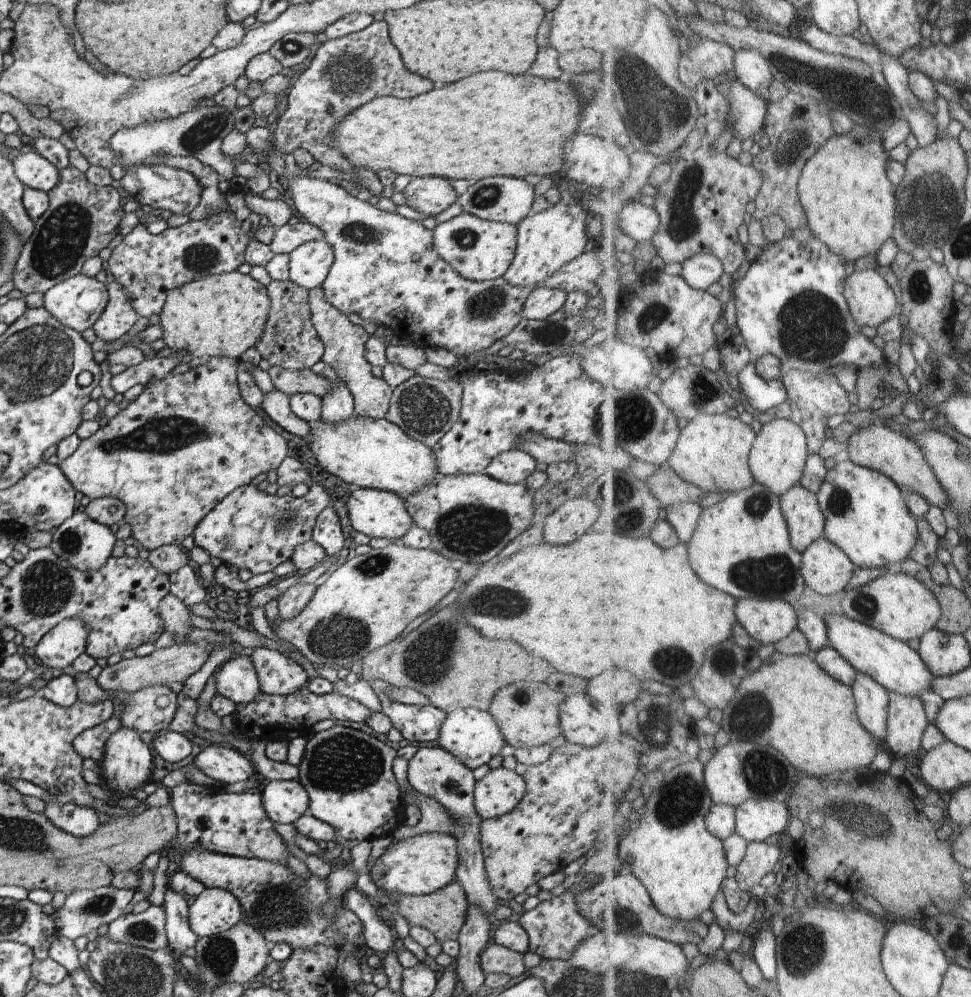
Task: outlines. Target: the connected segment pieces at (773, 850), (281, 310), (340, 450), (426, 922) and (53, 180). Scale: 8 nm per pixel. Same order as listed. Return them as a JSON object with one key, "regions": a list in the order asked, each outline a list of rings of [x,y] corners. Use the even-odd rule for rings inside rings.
{"regions":[[[[754,841],[749,846],[744,862],[738,867],[737,878],[744,888],[760,886],[762,880],[776,870],[776,864],[782,860],[784,850],[764,841]]],[[[271,281],[267,286],[270,306],[265,322],[264,332],[259,336],[255,348],[261,358],[268,360],[272,366],[285,369],[311,369],[323,353],[323,342],[315,331],[309,309],[309,290],[295,282]]],[[[352,414],[337,423],[320,418],[311,424],[307,441],[318,464],[353,487],[390,491],[405,498],[439,474],[432,449],[410,438],[386,418],[373,419]]],[[[458,879],[427,895],[400,895],[396,898],[398,912],[406,918],[409,926],[429,930],[440,943],[457,940],[461,926],[465,923],[467,904],[467,896]]],[[[23,149],[12,163],[16,178],[25,187],[48,192],[59,181],[59,169],[34,149]]]]}

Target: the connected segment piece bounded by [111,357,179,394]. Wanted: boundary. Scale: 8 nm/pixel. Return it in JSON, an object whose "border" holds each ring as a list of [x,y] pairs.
{"border":[[[156,357],[144,359],[138,365],[128,367],[124,372],[111,378],[111,386],[117,393],[126,392],[132,386],[149,386],[153,381],[159,381],[170,376],[173,368],[179,364],[178,357]]]}

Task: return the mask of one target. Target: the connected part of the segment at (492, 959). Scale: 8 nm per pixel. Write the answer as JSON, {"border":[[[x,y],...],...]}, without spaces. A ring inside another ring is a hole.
{"border":[[[492,942],[481,953],[480,966],[487,975],[488,973],[504,973],[514,976],[522,976],[527,968],[524,966],[523,954],[511,948],[497,945]]]}

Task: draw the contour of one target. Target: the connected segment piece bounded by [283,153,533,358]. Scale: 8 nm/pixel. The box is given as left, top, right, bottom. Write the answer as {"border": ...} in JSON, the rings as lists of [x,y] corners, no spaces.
{"border":[[[292,153],[283,155],[283,158],[285,178],[289,182],[296,210],[308,223],[322,230],[324,238],[333,248],[335,259],[322,288],[328,302],[340,312],[345,315],[354,312],[362,320],[370,320],[378,327],[391,328],[401,337],[415,337],[423,348],[452,350],[459,358],[484,351],[512,332],[523,319],[523,306],[533,291],[532,287],[515,287],[504,277],[487,281],[463,277],[438,254],[433,243],[433,231],[424,227],[420,220],[380,210],[374,202],[351,196],[337,181],[324,181],[300,174],[301,168],[294,161]]]}

